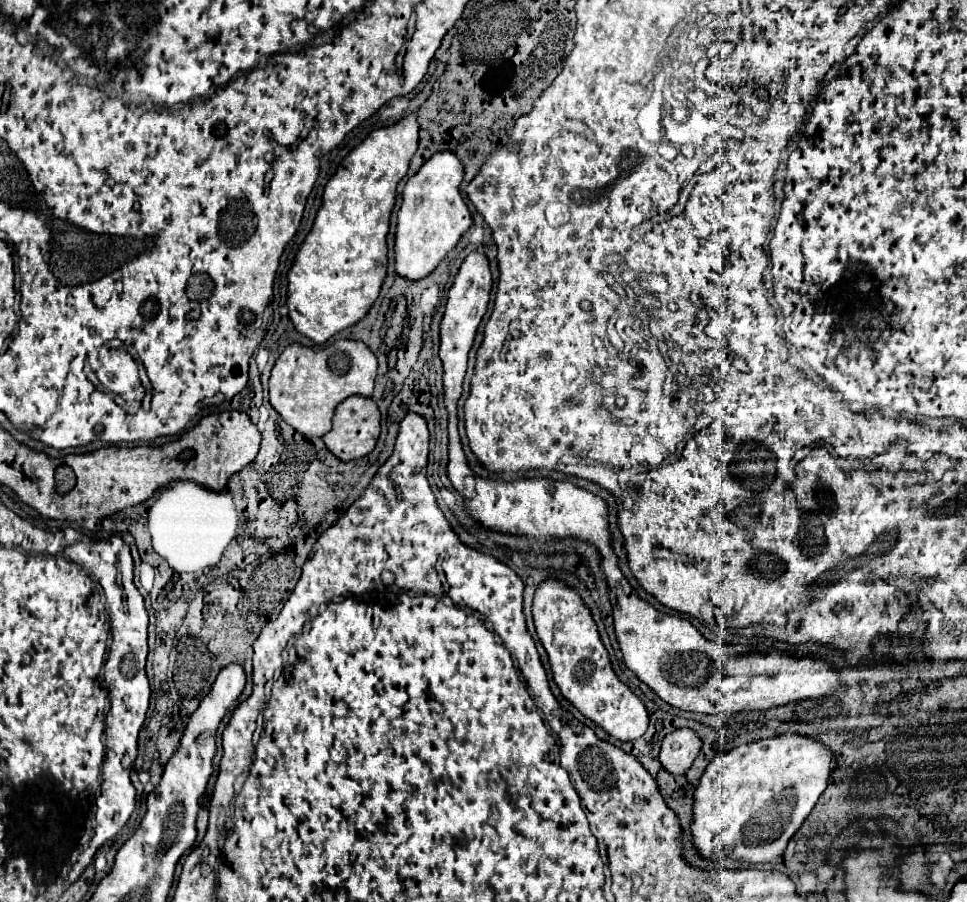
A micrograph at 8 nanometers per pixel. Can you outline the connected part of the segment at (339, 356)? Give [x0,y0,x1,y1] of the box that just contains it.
[270,339,376,435]

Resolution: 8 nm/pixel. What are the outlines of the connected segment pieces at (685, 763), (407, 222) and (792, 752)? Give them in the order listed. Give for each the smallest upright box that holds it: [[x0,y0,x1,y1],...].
[[660,729,700,775],[394,153,472,281],[690,733,832,863]]

